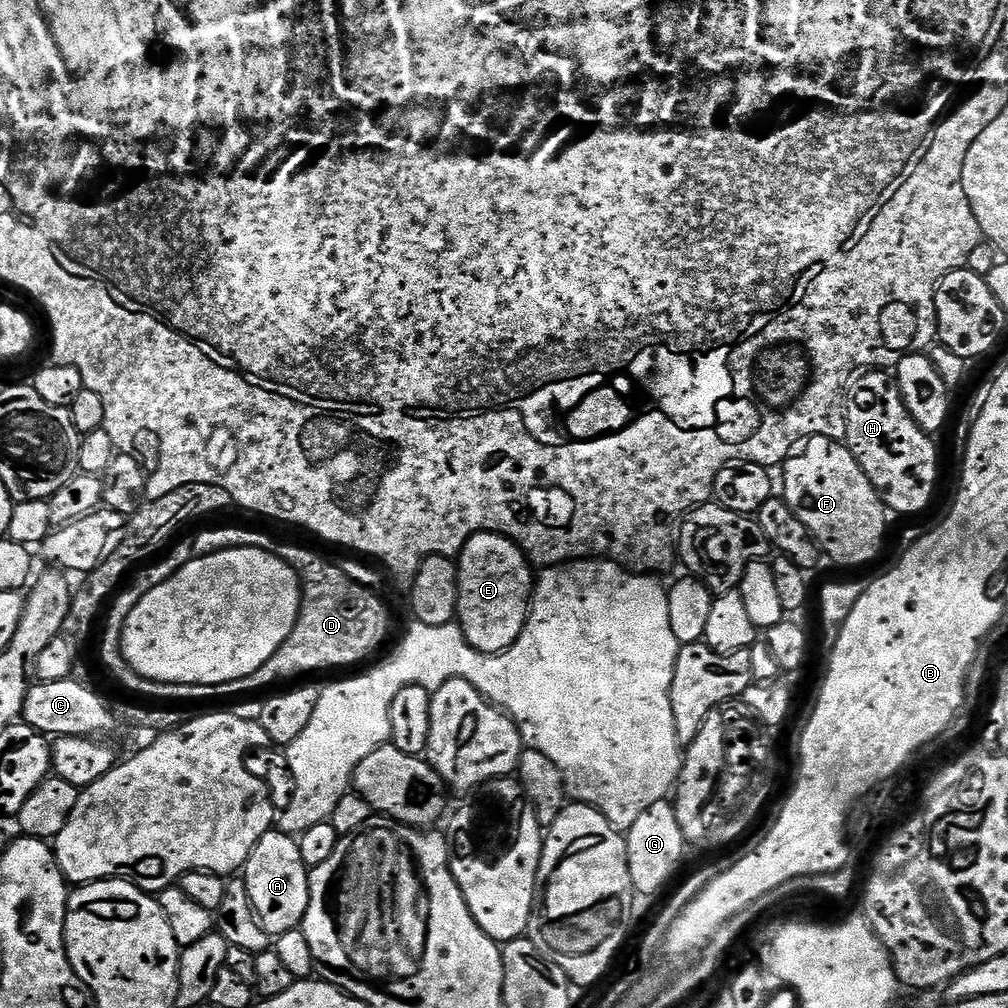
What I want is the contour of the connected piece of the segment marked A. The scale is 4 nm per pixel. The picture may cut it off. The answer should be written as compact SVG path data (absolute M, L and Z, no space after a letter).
M273 830L254 846L242 869L242 879L260 924L275 938L300 928L310 902L309 869L302 862L300 845L289 833Z

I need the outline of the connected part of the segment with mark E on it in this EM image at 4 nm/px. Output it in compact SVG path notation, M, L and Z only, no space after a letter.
M479 532L466 542L458 557L456 620L476 650L486 654L506 651L522 634L532 610L534 568L524 551L497 532Z

